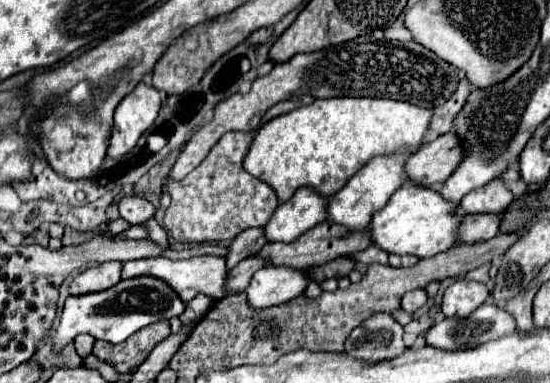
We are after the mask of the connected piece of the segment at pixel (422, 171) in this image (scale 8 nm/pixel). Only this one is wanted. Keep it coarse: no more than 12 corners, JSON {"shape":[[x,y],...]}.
{"shape":[[448,132],[406,160],[414,184],[436,188],[452,174],[462,146]]}

